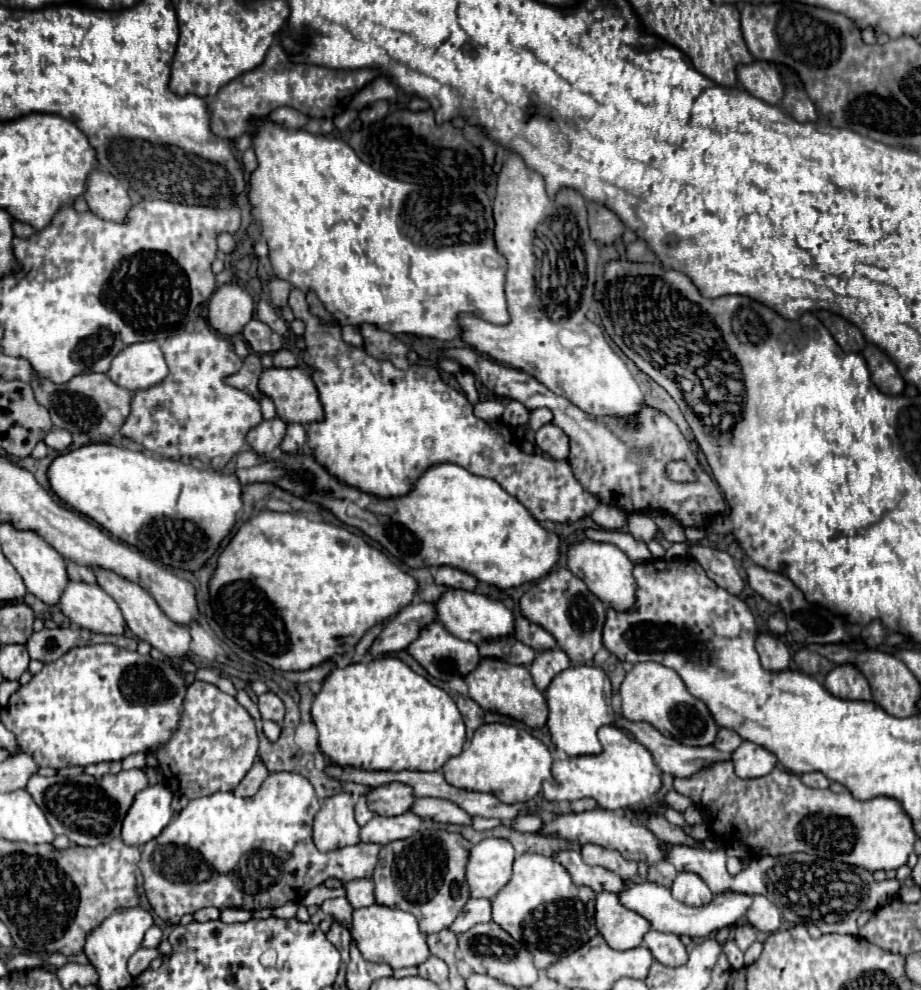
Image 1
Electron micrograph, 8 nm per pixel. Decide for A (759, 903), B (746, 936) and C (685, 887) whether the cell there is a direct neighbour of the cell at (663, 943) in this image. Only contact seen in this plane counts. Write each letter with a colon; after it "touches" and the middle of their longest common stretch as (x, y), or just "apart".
A: apart
B: apart
C: apart

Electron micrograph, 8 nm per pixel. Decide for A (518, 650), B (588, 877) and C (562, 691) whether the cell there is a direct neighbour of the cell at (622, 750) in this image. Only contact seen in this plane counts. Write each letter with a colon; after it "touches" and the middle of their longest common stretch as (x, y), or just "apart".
A: apart
B: apart
C: touches (599, 741)

